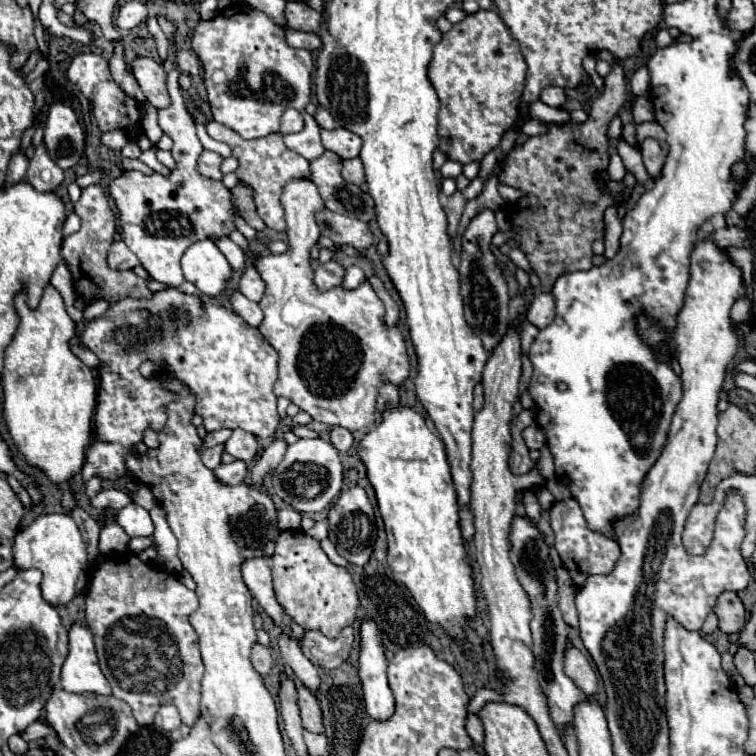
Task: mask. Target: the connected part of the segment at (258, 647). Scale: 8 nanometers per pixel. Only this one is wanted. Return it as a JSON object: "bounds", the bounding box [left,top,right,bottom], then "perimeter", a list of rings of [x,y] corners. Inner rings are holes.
{"bounds":[251,642,273,676],"perimeter":[[[259,642],[253,644],[253,654],[251,654],[251,662],[253,662],[253,668],[261,674],[261,676],[267,676],[273,668],[273,656],[271,656],[271,650]]]}

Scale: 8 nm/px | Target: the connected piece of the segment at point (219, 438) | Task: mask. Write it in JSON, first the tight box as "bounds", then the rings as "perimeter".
{"bounds":[201,428,231,450],"perimeter":[[[223,428],[223,430],[217,430],[217,432],[209,432],[205,436],[205,444],[201,450],[205,450],[207,446],[215,446],[215,444],[223,444],[227,438],[231,436],[231,430],[229,428]]]}

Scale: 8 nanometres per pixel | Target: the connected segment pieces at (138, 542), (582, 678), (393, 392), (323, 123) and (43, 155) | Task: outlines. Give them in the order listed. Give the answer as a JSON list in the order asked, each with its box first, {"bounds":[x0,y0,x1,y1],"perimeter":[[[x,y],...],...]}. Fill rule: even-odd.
[{"bounds":[129,538,157,552],"perimeter":[[[133,538],[131,542],[129,542],[129,550],[131,552],[141,552],[141,550],[145,550],[145,548],[157,548],[157,542],[155,542],[155,538]]]},{"bounds":[564,646,597,696],"perimeter":[[[574,646],[567,648],[564,668],[567,676],[573,678],[573,682],[577,684],[577,688],[581,688],[581,692],[585,696],[593,696],[597,692],[597,676],[593,672],[589,660],[579,649]]]},{"bounds":[377,384,399,414],"perimeter":[[[391,384],[381,388],[381,394],[377,398],[377,410],[383,414],[389,408],[397,408],[399,406],[399,390]]]},{"bounds":[315,108,339,130],"perimeter":[[[319,108],[317,114],[315,114],[315,120],[317,120],[317,124],[319,124],[321,128],[325,128],[325,130],[335,130],[335,128],[339,128],[327,108]]]},{"bounds":[27,142,63,192],"perimeter":[[[43,142],[33,152],[33,158],[31,158],[29,170],[27,170],[27,180],[37,190],[43,190],[43,192],[45,190],[57,190],[63,182],[63,170],[47,154],[47,148]]]}]

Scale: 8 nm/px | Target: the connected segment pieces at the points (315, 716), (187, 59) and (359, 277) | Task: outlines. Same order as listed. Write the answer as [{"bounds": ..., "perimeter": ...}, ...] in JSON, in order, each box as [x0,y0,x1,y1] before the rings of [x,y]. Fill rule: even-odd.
[{"bounds":[299,688,323,734],"perimeter":[[[299,688],[299,708],[303,718],[303,728],[315,734],[323,734],[323,716],[319,700],[307,688]]]},{"bounds":[175,50,201,76],"perimeter":[[[181,50],[179,54],[177,54],[177,58],[175,58],[175,62],[177,62],[177,68],[181,70],[181,72],[187,72],[187,74],[191,74],[191,76],[199,76],[199,72],[201,72],[201,64],[199,64],[199,60],[195,62],[195,54],[193,52],[187,52],[187,50]]]},{"bounds":[343,266,365,288],"perimeter":[[[349,266],[347,272],[345,272],[345,280],[343,280],[343,286],[345,288],[357,288],[361,282],[365,280],[365,274],[359,266]]]}]

